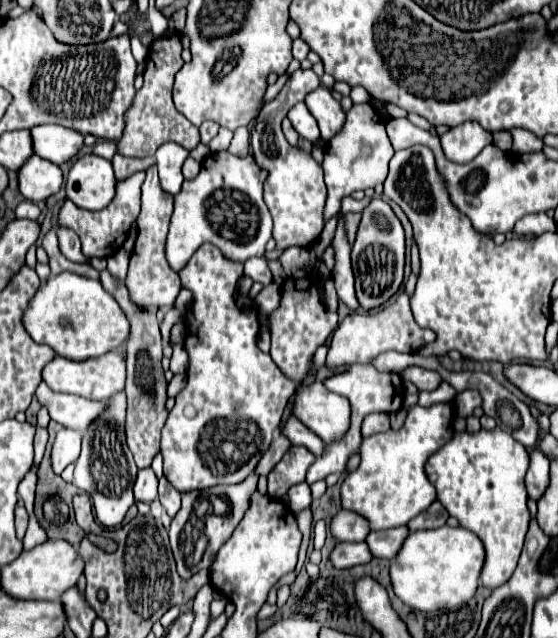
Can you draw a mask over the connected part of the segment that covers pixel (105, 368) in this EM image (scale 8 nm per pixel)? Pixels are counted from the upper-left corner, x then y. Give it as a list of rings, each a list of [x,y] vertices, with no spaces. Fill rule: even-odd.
[[[109,351],[101,357],[93,357],[87,361],[67,361],[63,357],[53,357],[41,371],[43,381],[59,391],[59,393],[73,393],[93,401],[107,401],[107,397],[123,391],[125,381],[125,359],[119,357],[119,351]]]

